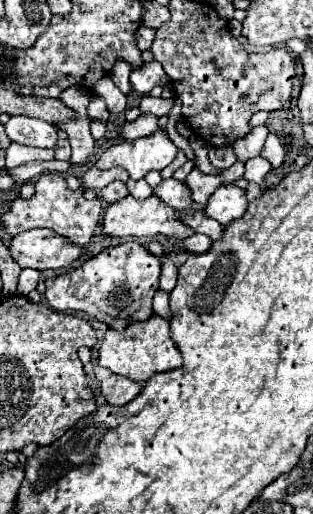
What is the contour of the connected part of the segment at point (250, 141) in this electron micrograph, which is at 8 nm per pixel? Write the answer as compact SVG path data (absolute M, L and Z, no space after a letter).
M256 126L248 136L236 140L232 144L232 148L234 148L238 160L246 162L252 156L258 156L260 150L262 150L262 146L264 146L264 142L266 142L266 136L268 136L268 128L266 126Z

